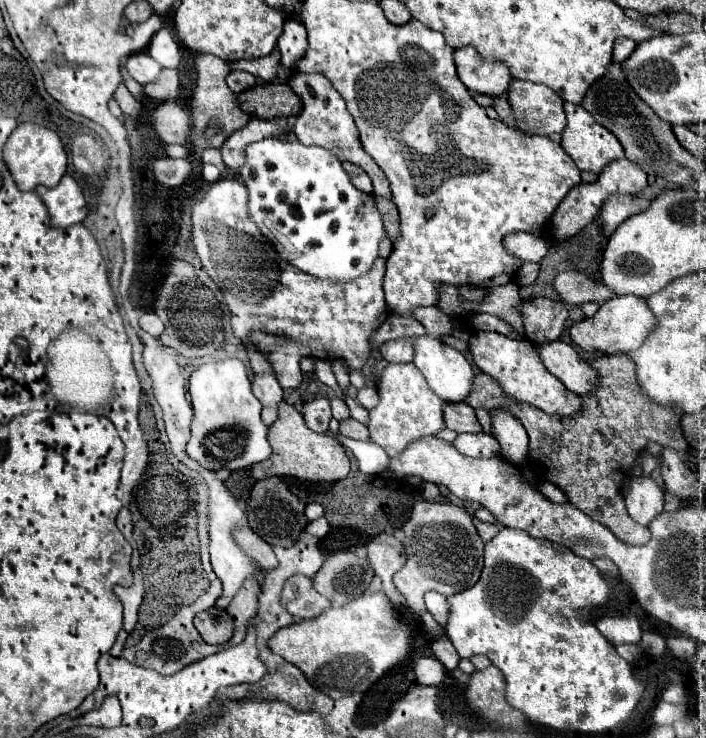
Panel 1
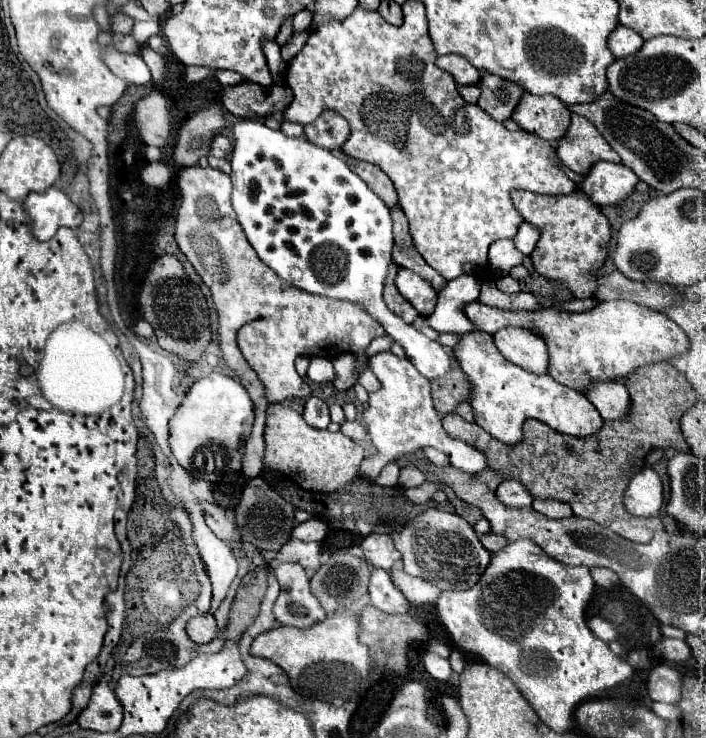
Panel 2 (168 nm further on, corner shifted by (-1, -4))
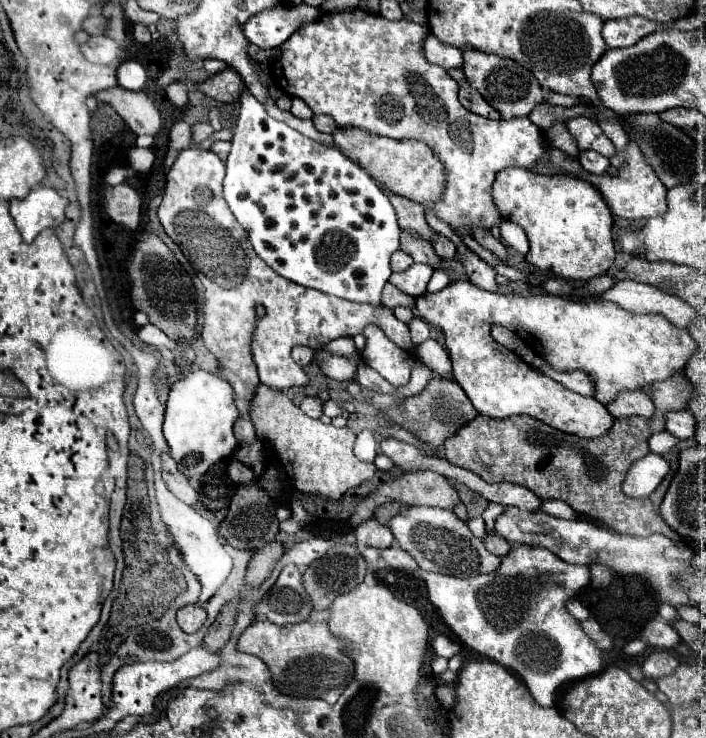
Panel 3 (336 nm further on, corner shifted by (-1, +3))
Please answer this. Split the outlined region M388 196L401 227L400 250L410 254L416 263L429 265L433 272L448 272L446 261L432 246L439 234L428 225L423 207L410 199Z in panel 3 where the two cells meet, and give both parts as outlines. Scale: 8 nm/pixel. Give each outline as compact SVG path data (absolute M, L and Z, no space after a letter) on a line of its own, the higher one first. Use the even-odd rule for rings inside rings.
M391 194L388 196L392 206L396 210L401 230L418 235L421 240L432 244L439 234L428 225L423 207L415 203L415 201L410 201L410 199L400 198Z
M401 230L400 250L412 256L416 263L429 265L433 272L448 272L448 265L435 251L432 244L421 240L418 235Z

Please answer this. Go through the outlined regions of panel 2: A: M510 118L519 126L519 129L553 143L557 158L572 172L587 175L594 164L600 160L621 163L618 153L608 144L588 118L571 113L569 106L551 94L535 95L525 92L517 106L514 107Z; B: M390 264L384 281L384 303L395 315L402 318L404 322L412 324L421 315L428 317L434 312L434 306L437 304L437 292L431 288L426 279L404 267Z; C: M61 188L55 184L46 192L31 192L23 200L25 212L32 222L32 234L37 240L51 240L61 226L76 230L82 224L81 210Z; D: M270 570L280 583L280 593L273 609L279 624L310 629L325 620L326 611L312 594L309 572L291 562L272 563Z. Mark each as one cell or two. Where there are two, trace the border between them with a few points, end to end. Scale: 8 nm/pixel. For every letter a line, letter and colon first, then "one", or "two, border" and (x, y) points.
A: two, border (571, 113), (570, 124), (555, 144)
B: two, border (398, 266), (393, 277), (393, 284), (397, 291), (420, 314)
C: one
D: one

